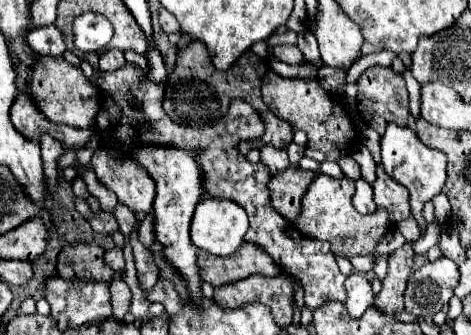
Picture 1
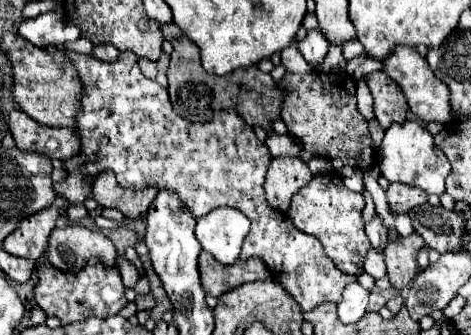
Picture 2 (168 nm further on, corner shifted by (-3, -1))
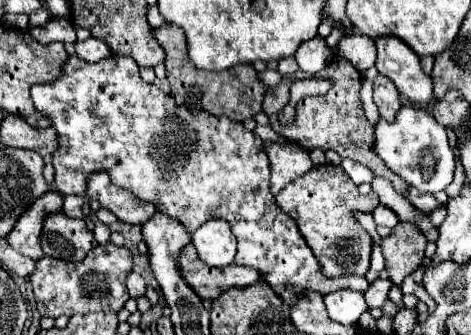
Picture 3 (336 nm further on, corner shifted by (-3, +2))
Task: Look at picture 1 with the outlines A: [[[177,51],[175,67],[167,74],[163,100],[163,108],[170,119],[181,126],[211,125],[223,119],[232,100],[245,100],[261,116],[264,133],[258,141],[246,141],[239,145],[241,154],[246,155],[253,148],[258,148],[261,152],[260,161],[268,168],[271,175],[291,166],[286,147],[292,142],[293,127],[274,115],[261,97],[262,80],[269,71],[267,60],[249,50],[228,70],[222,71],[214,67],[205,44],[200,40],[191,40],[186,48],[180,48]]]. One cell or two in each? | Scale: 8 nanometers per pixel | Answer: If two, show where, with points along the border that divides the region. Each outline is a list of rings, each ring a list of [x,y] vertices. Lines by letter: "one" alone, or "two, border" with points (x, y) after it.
A: two, border (285, 148), (266, 143), (259, 149)

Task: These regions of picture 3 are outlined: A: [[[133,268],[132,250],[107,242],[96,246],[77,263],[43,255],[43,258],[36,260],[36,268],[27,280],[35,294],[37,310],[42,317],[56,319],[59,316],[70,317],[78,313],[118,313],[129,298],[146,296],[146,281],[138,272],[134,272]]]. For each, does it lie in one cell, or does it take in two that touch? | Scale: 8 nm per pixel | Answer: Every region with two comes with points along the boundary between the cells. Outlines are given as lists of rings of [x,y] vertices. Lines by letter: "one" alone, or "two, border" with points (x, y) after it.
A: two, border (132, 271), (126, 276), (125, 281), (127, 293), (130, 297)

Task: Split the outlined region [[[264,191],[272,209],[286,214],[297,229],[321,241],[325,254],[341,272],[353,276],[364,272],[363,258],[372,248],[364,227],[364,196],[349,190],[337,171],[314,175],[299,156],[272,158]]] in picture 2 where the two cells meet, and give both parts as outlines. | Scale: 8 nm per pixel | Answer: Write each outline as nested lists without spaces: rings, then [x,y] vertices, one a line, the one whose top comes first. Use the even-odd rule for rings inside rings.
[[[299,156],[272,158],[264,183],[267,203],[276,211],[288,213],[291,198],[308,185],[313,176],[308,163]]]
[[[337,171],[314,175],[311,182],[299,189],[291,198],[289,212],[286,213],[295,227],[321,241],[325,254],[341,272],[357,276],[364,272],[363,258],[372,248],[364,227],[364,196],[353,192],[343,184]]]

